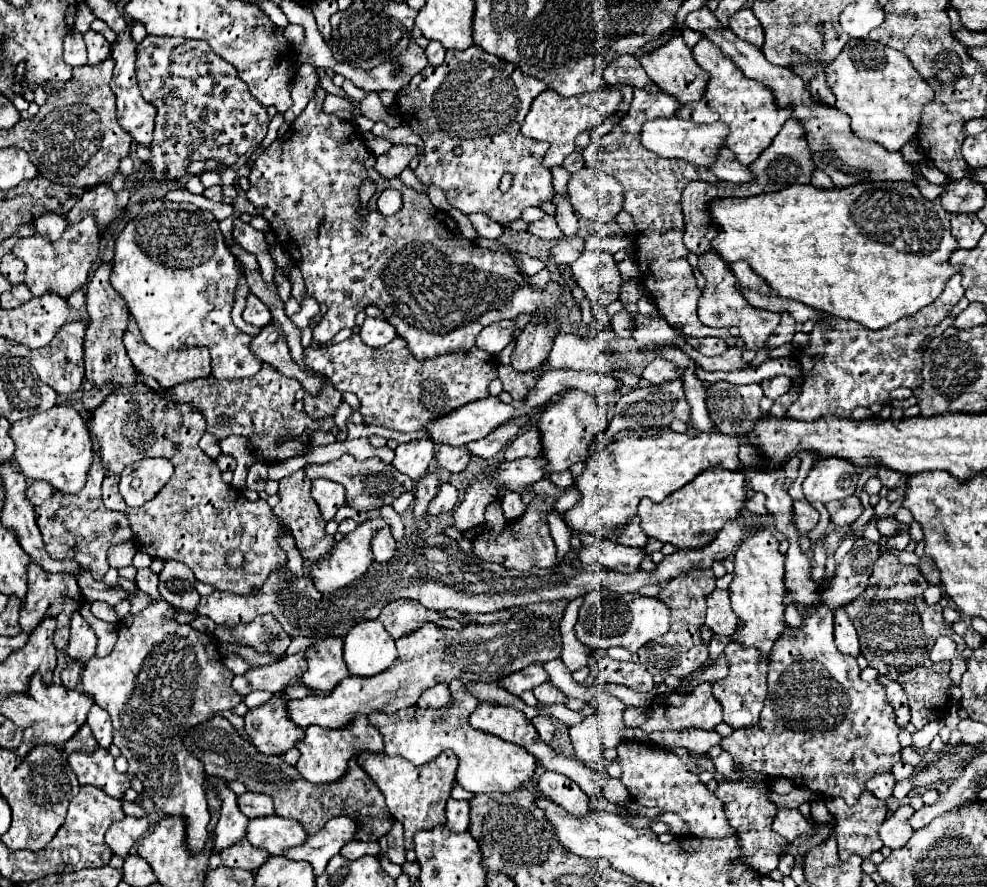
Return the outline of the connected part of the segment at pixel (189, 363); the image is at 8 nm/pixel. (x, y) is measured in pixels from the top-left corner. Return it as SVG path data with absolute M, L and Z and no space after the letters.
M130 317L130 325L128 325L128 333L124 335L124 345L128 351L128 357L132 359L134 367L142 373L148 375L152 379L156 379L162 387L170 389L174 385L192 381L192 379L200 379L200 377L208 377L210 375L210 353L208 349L180 349L180 351L170 351L168 355L158 353L156 349L152 349L150 345L146 345L146 341L142 339L140 329L136 329L136 323Z

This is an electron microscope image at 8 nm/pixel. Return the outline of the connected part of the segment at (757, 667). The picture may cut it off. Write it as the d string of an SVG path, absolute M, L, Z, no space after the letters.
M730 643L724 653L730 661L730 673L726 679L712 683L712 695L724 709L724 723L728 723L732 729L752 727L760 721L760 711L764 707L768 663L764 661L764 653L740 643Z

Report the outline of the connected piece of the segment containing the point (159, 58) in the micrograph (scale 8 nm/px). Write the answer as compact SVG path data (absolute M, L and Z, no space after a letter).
M146 35L144 41L138 45L136 53L136 81L140 93L158 109L158 115L154 127L154 141L150 143L152 155L138 169L144 173L144 181L134 181L134 189L146 187L154 181L178 181L186 175L186 167L192 161L200 159L214 159L222 165L234 165L240 161L240 157L248 155L250 149L258 147L260 141L266 137L270 123L266 109L250 95L244 81L240 81L236 69L220 55L216 55L206 41Z

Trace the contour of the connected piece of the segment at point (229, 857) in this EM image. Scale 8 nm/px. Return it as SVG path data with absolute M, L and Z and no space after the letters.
M242 839L238 845L234 845L232 849L224 849L220 851L222 857L222 865L230 867L230 869L248 869L248 871L256 871L260 865L264 865L270 857L270 853L266 849L258 849L254 845L250 845L248 839Z

